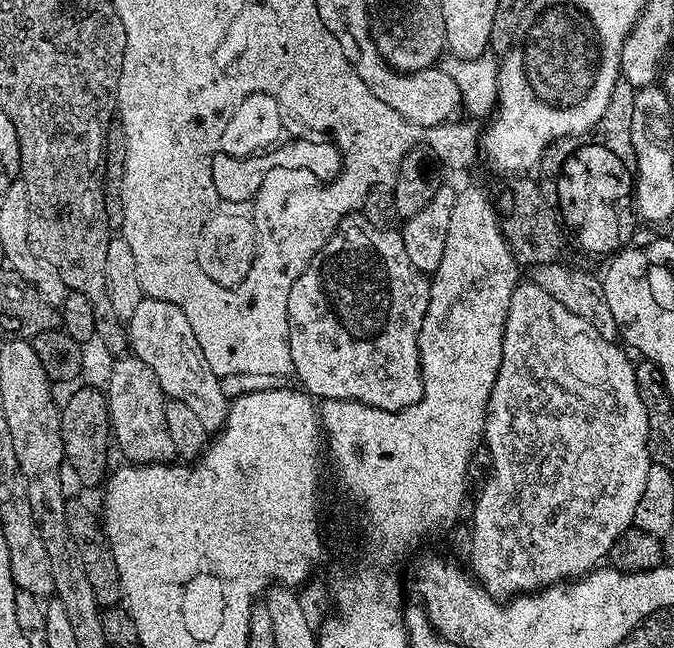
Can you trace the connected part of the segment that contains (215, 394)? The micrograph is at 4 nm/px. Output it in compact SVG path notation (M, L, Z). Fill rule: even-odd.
M145 298L138 302L134 314L130 314L126 331L131 355L154 370L154 378L158 378L165 397L190 406L209 433L219 433L228 417L230 400L223 394L221 377L210 370L210 362L206 362L206 354L202 354L202 346L198 346L198 338L194 338L194 329L186 314L170 302Z

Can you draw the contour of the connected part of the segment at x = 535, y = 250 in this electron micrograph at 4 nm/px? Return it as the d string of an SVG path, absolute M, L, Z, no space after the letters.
M528 178L509 179L512 181L494 196L494 207L498 213L498 223L504 234L504 241L515 256L517 265L555 264L561 259L562 225L546 202L539 183L535 179L524 179Z

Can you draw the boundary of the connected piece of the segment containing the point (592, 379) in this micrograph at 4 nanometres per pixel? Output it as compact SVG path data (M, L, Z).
M531 282L517 283L506 314L502 338L502 366L498 366L498 376L488 399L488 417L484 419L482 440L485 445L488 443L492 473L489 474L480 496L475 497L476 509L470 521L471 575L481 588L485 588L497 600L504 602L521 594L538 592L593 571L607 557L610 546L614 546L618 534L633 527L634 510L638 506L638 498L642 498L643 488L646 487L646 470L650 470L653 462L648 457L646 406L642 406L642 398L638 398L636 369L633 361L628 361L627 355L629 356L629 353L619 343L603 340L596 335L590 322L578 318L578 314L570 314L570 310L566 310L562 302L550 298L550 294L542 290L542 286Z

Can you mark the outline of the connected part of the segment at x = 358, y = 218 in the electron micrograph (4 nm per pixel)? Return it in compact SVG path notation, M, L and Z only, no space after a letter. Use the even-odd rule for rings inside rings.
M362 214L342 218L326 246L314 254L298 282L290 286L290 362L295 379L300 379L299 387L307 395L323 401L353 400L391 412L414 406L422 398L420 331L430 302L430 280L410 262L400 232L394 229L374 226Z

